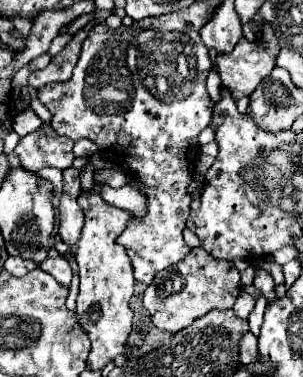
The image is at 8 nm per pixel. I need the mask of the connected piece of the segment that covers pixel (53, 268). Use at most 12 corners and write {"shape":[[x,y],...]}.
{"shape":[[46,258],[42,270],[52,274],[62,286],[70,286],[72,270],[68,262]]}

